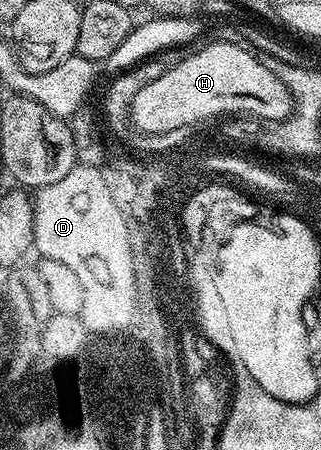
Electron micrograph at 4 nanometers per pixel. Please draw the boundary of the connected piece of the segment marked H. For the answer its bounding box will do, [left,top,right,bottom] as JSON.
[130,42,294,134]

